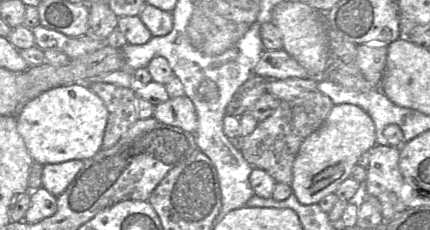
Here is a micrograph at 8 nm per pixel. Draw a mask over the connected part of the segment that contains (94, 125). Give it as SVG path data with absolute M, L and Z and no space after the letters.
M70 84L51 88L29 101L16 116L17 130L35 162L46 165L87 160L102 149L108 111L89 86Z

